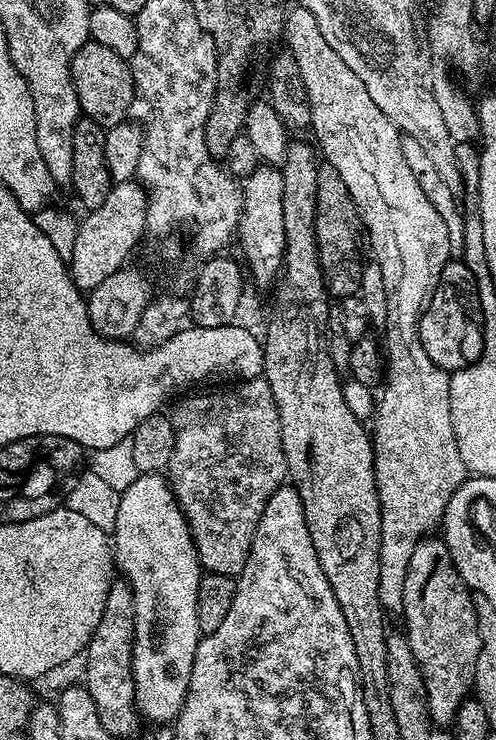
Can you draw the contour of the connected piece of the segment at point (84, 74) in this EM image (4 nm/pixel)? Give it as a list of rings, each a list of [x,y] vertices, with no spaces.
[[[91,42],[84,44],[72,59],[72,81],[78,94],[80,111],[87,119],[105,130],[129,119],[136,87],[129,61],[114,54],[114,50]]]

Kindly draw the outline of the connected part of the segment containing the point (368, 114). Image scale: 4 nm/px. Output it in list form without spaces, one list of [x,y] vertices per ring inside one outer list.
[[[299,6],[289,7],[284,17],[282,40],[287,51],[294,54],[294,58],[298,62],[298,70],[302,74],[302,82],[306,82],[306,94],[310,98],[310,114],[312,115],[310,128],[311,131],[316,131],[317,141],[315,140],[315,143],[327,164],[334,166],[334,170],[338,170],[338,174],[342,174],[342,182],[346,182],[346,190],[350,190],[350,198],[354,198],[354,206],[360,215],[360,223],[366,229],[366,240],[370,245],[370,252],[372,248],[373,254],[376,255],[373,256],[374,263],[382,266],[382,286],[386,286],[386,322],[382,326],[382,332],[384,332],[384,348],[388,351],[388,372],[386,368],[388,389],[384,393],[382,391],[379,393],[370,435],[372,437],[372,451],[376,458],[376,489],[380,499],[380,577],[378,578],[380,607],[389,613],[399,613],[404,607],[406,566],[410,566],[410,554],[414,554],[414,546],[418,546],[420,540],[431,537],[435,533],[432,532],[435,528],[437,531],[438,525],[444,519],[444,511],[448,509],[449,502],[465,487],[464,476],[469,475],[467,466],[462,462],[462,454],[458,454],[458,442],[454,438],[454,422],[450,418],[450,375],[443,372],[435,364],[433,359],[430,358],[430,354],[426,354],[426,346],[422,346],[422,338],[420,337],[420,315],[428,308],[430,298],[434,298],[434,290],[442,278],[442,270],[447,266],[448,261],[453,259],[450,254],[450,237],[438,210],[434,210],[434,206],[428,201],[426,194],[422,194],[422,186],[418,186],[418,181],[414,179],[414,173],[410,171],[410,166],[402,154],[402,142],[400,141],[402,133],[400,129],[394,126],[394,122],[390,122],[390,118],[386,118],[386,114],[382,114],[382,110],[378,110],[374,98],[370,98],[370,94],[366,94],[366,86],[362,86],[362,78],[358,78],[358,74],[354,74],[354,70],[350,70],[350,66],[346,66],[346,62],[342,62],[342,58],[330,46],[330,42],[326,42],[326,38],[322,38],[322,30],[318,30],[318,21],[315,20],[314,14],[310,14],[310,10]]]

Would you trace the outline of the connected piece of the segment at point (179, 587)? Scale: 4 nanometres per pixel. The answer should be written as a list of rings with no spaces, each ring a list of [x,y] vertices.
[[[145,472],[140,474],[136,481],[131,482],[118,502],[118,518],[114,522],[110,533],[110,543],[114,549],[114,564],[118,569],[119,575],[128,581],[128,585],[132,587],[134,594],[134,642],[132,643],[132,677],[136,683],[136,707],[140,709],[141,717],[145,721],[153,720],[156,724],[164,724],[175,721],[179,716],[184,699],[186,698],[186,690],[190,686],[190,670],[194,666],[194,654],[198,650],[202,633],[198,626],[198,586],[200,585],[200,577],[202,569],[200,559],[196,553],[196,547],[192,541],[192,531],[188,525],[188,519],[184,516],[184,511],[180,508],[180,503],[176,501],[176,496],[172,493],[172,488],[168,485],[167,479],[159,472]]]

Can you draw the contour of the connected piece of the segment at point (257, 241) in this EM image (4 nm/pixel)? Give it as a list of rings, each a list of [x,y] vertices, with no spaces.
[[[261,166],[254,170],[254,174],[243,177],[238,244],[239,240],[251,283],[253,280],[256,284],[275,285],[284,267],[286,250],[286,226],[282,223],[282,174],[279,167]]]

